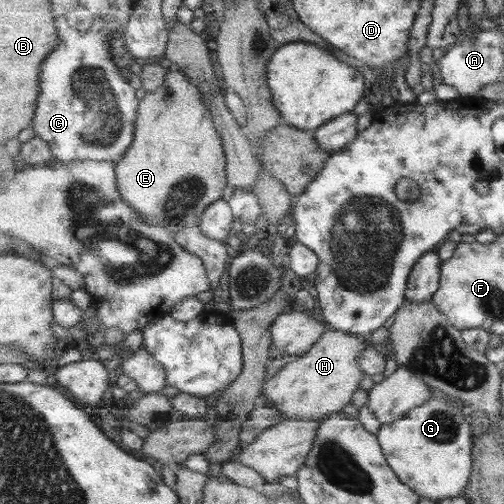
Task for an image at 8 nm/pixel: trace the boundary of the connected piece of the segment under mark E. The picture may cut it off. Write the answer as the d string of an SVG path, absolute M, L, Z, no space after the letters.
M171 71L163 86L142 98L136 121L136 137L128 154L116 163L118 189L122 197L149 222L167 228L173 236L199 227L205 210L221 199L228 183L228 160L223 139L217 134L212 111L205 106L201 90L189 80L184 71Z

